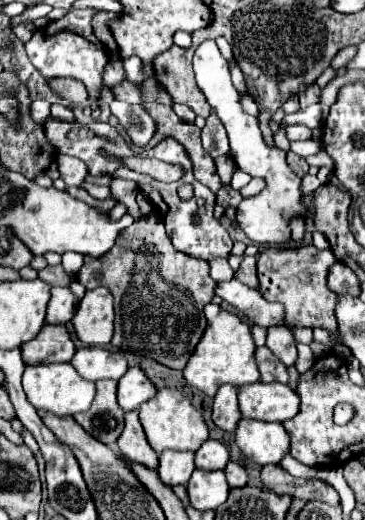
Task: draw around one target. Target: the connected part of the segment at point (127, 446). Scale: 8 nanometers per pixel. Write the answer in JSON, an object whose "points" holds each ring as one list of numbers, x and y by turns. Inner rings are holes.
{"points":[[130,411,124,415,126,419,126,427,122,431,122,435,118,437,118,449,124,457,128,457,134,463,146,465,150,469,158,467,158,453,154,453,154,449,148,445,144,429,138,421,138,411]]}

